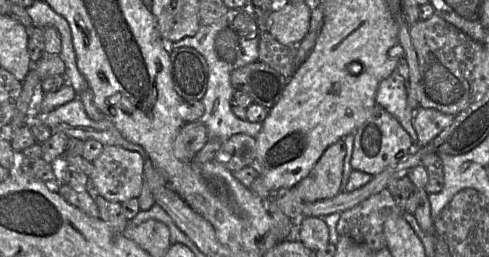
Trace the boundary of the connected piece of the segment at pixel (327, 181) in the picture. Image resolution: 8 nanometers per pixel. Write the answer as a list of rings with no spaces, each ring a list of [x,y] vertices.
[[[343,138],[330,145],[298,184],[304,202],[333,198],[341,191],[346,143]]]

